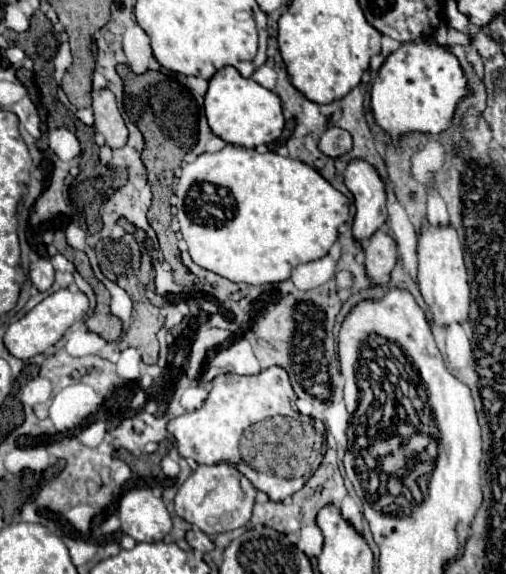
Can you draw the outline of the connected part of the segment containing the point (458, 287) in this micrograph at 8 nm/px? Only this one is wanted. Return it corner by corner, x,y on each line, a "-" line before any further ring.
428,224
420,228
418,232
418,286
436,324
448,326
452,322
464,322
468,318
470,286
466,278
466,266
462,260
462,246
460,246
454,226

